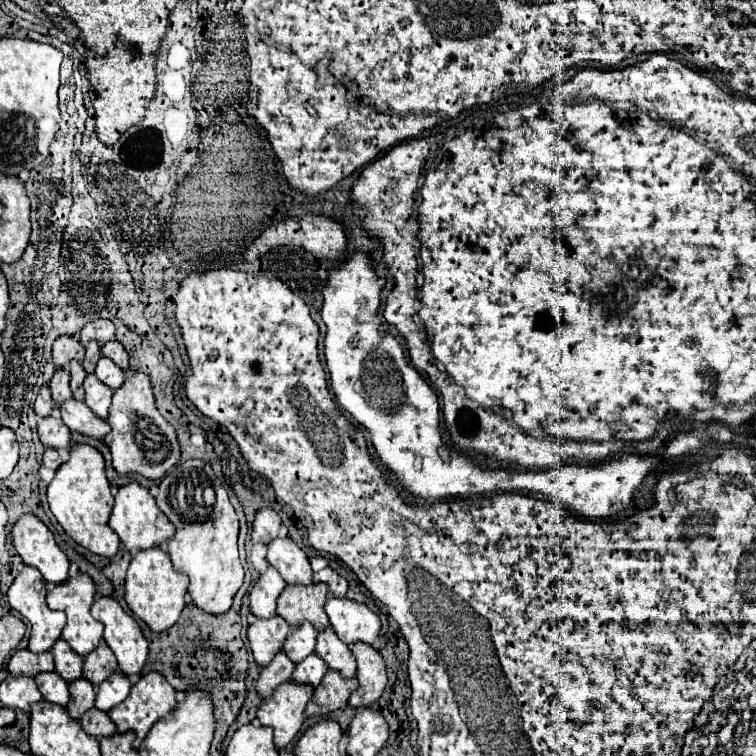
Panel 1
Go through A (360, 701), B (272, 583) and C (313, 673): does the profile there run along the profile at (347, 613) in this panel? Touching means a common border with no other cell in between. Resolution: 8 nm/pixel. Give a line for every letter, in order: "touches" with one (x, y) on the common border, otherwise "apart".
A: touches (362, 643)
B: apart
C: apart

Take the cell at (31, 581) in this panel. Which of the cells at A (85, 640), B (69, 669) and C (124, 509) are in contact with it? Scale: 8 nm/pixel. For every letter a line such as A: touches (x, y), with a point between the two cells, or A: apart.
A: touches (55, 610)
B: touches (54, 643)
C: apart

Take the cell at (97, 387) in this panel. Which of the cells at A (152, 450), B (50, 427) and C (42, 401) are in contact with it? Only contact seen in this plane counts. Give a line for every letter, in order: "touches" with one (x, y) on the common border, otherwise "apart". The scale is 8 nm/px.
A: touches (109, 404)
B: apart
C: apart

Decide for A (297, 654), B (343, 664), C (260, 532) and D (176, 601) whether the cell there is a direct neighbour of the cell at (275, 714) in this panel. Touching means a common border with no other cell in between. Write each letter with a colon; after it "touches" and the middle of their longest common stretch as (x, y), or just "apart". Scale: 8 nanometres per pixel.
A: apart
B: apart
C: apart
D: apart

